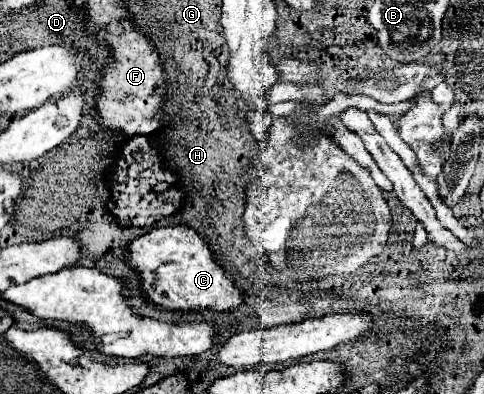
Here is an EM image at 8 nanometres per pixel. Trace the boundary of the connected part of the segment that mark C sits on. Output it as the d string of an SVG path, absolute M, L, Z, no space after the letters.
M183 223L171 227L157 227L129 243L127 261L139 271L141 287L147 301L163 309L227 311L231 307L239 307L245 301L245 291L239 289L233 277L215 261L205 237L201 237L195 229Z

